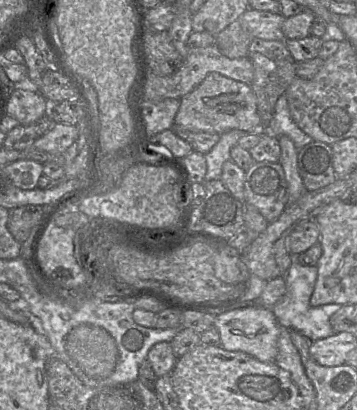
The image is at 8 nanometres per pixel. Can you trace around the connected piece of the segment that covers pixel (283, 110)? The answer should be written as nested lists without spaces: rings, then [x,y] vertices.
[[[282,94],[275,105],[275,113],[268,125],[259,128],[262,133],[269,136],[280,137],[286,135],[294,142],[297,149],[307,145],[313,139],[302,131],[297,124],[293,121],[287,98]]]

